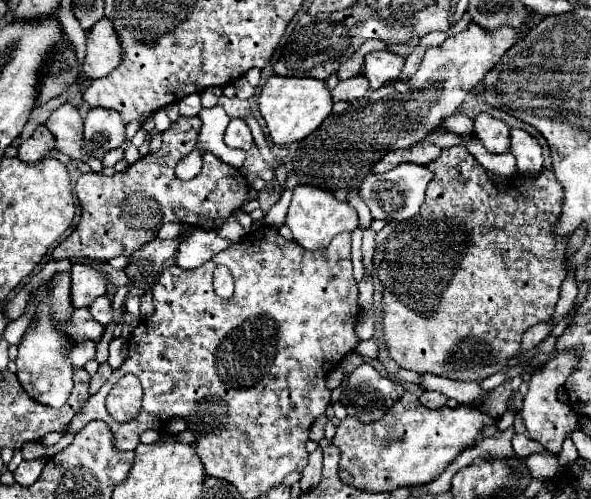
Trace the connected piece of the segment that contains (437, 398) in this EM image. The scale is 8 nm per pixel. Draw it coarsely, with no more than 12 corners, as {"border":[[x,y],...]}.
{"border":[[425,390],[419,402],[427,408],[445,406],[441,392]]}

